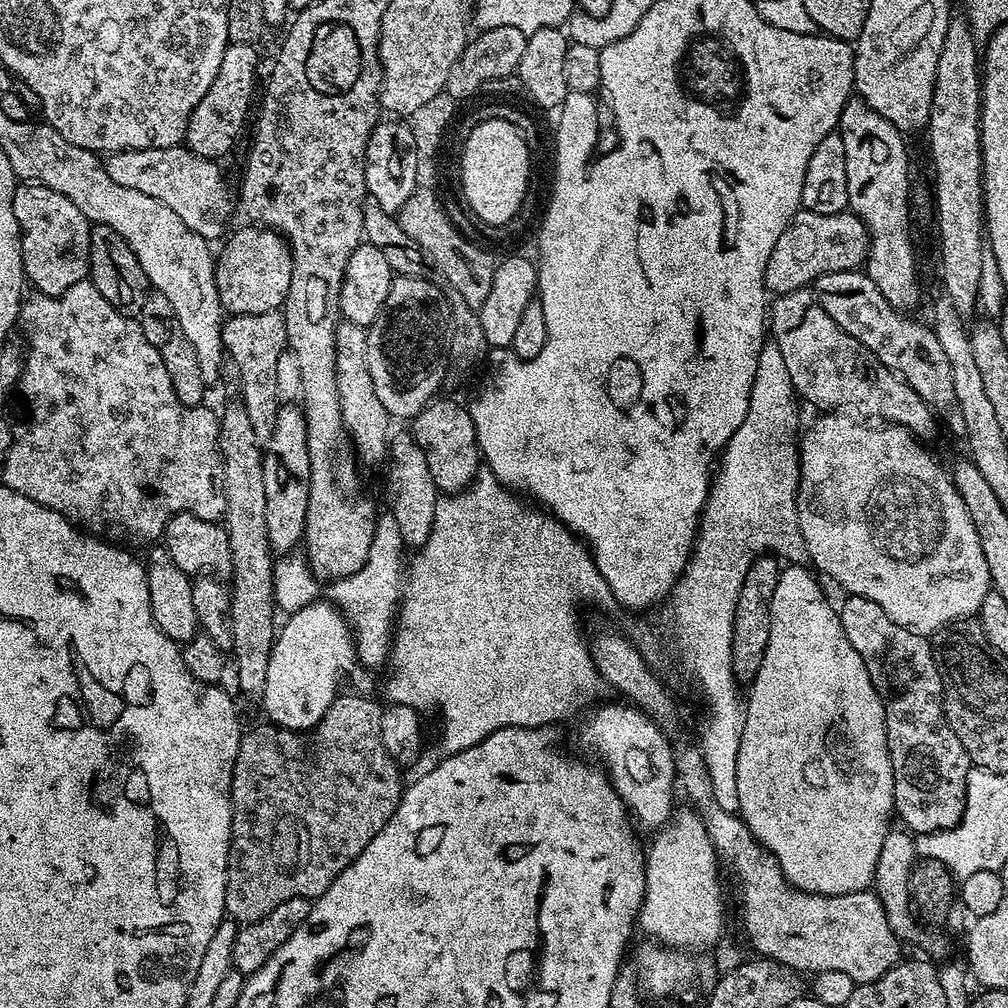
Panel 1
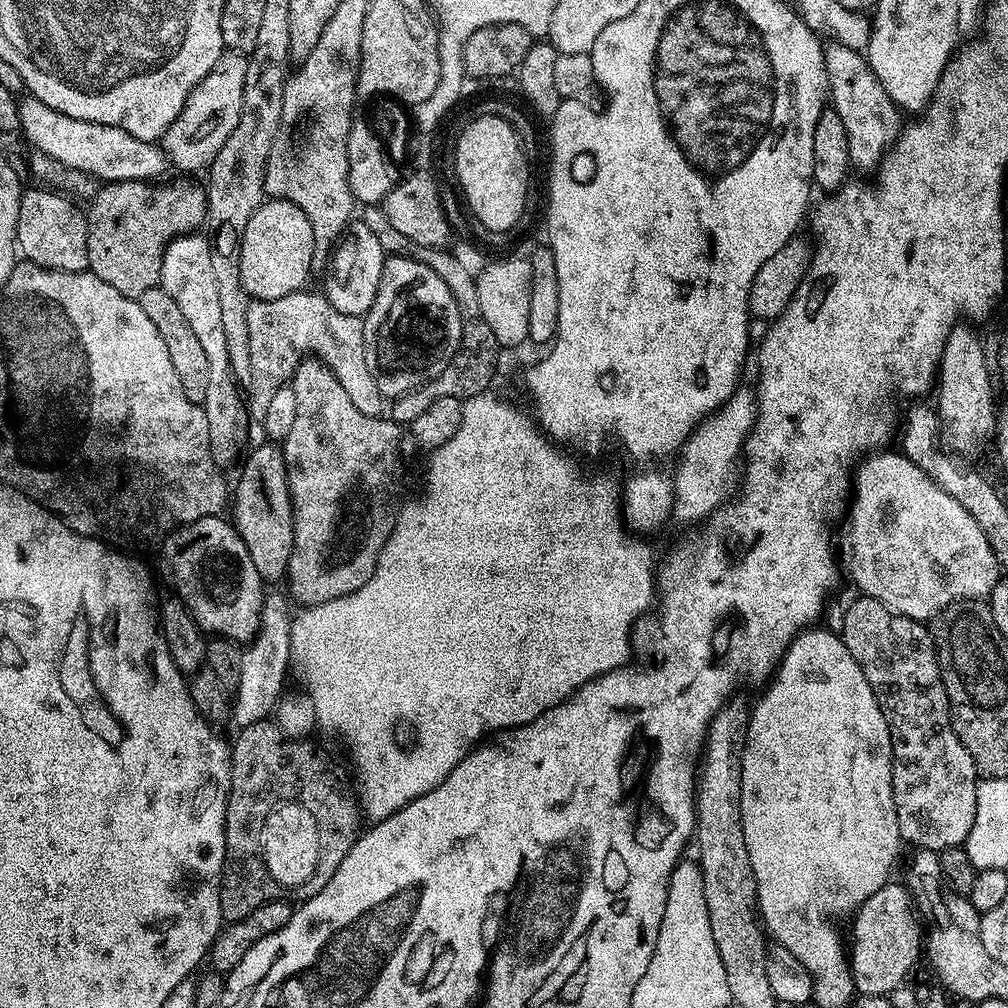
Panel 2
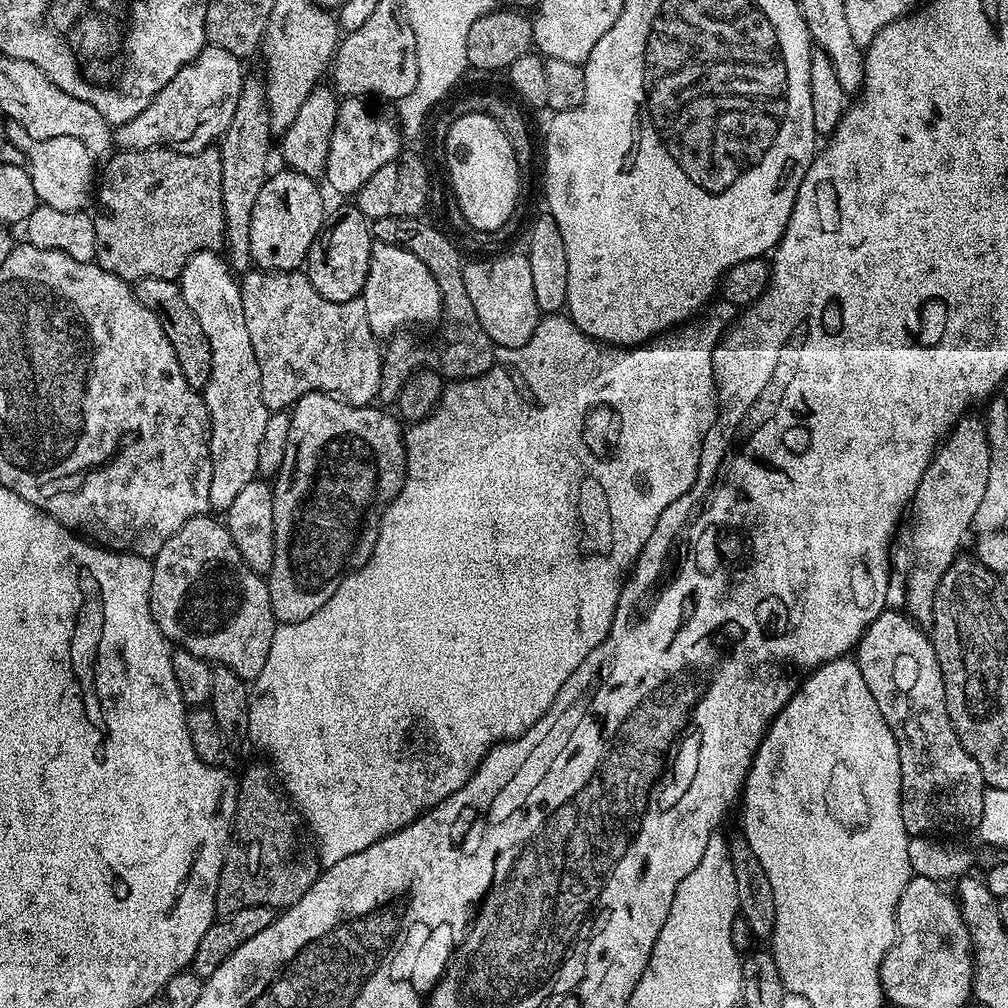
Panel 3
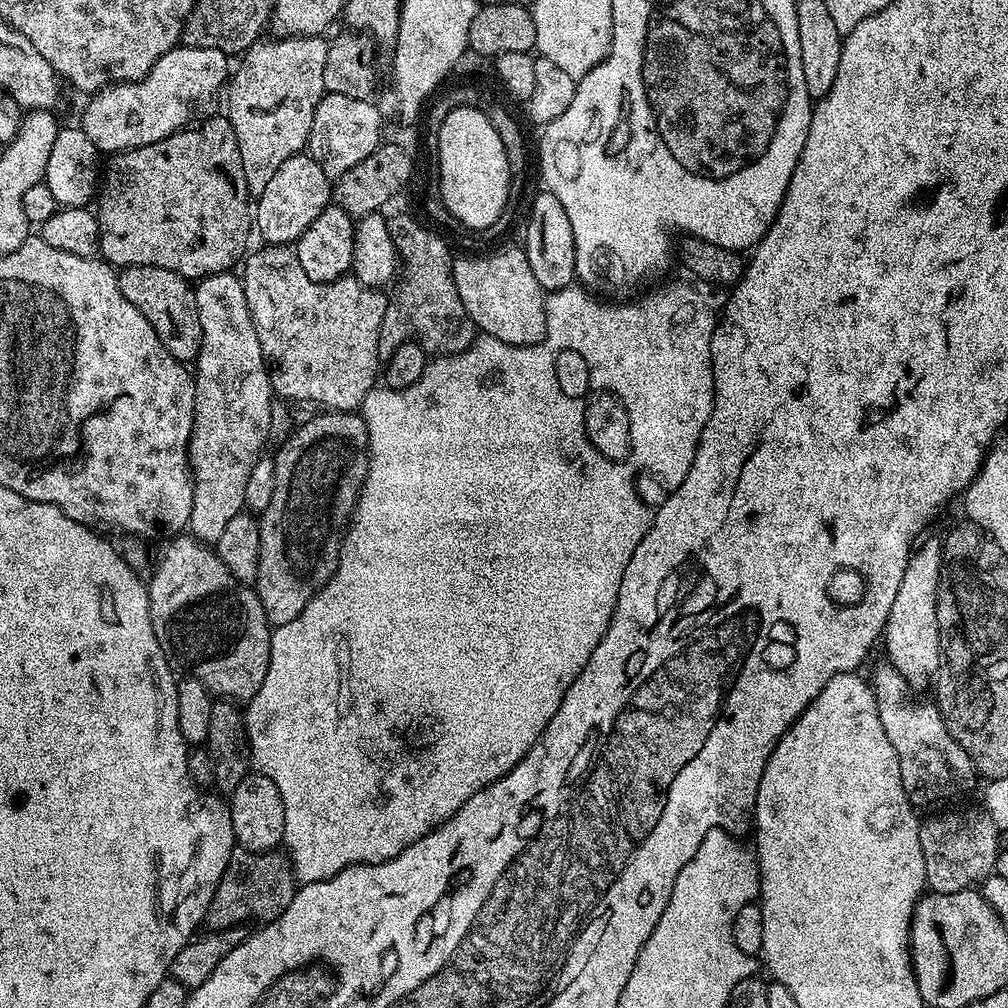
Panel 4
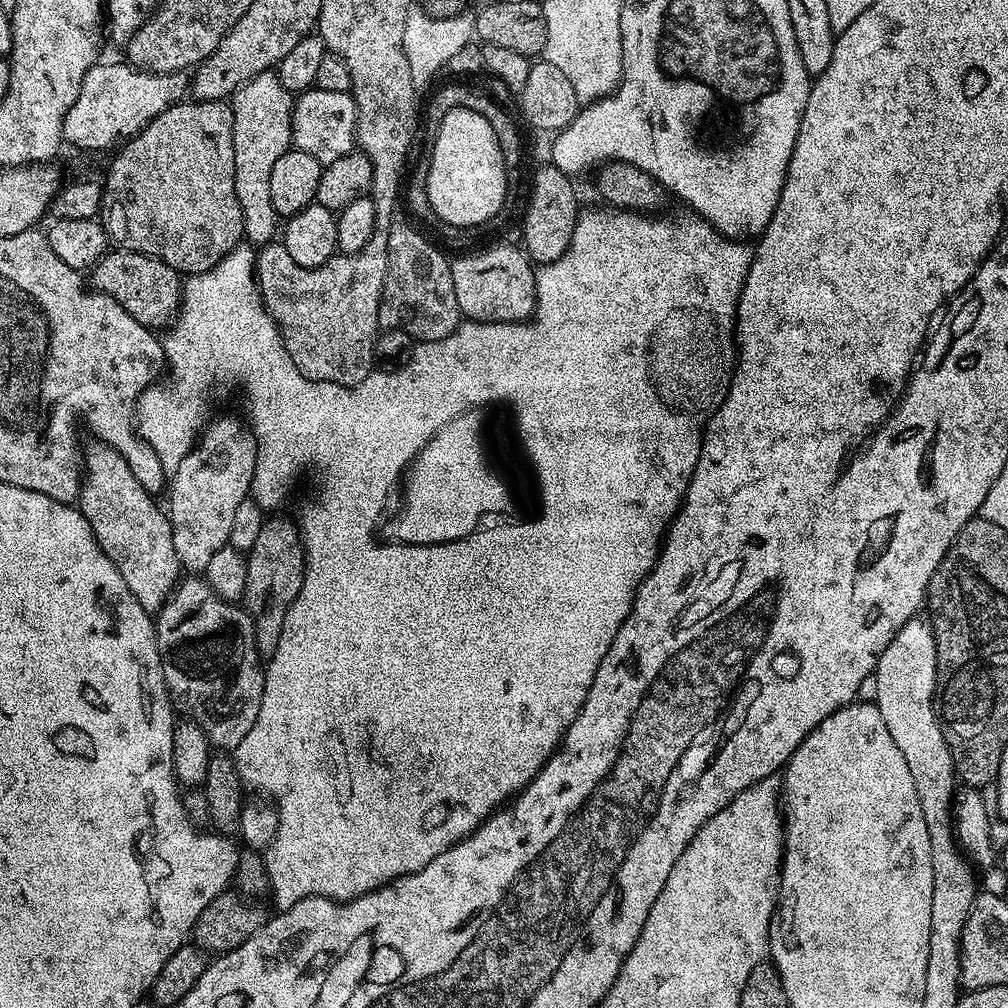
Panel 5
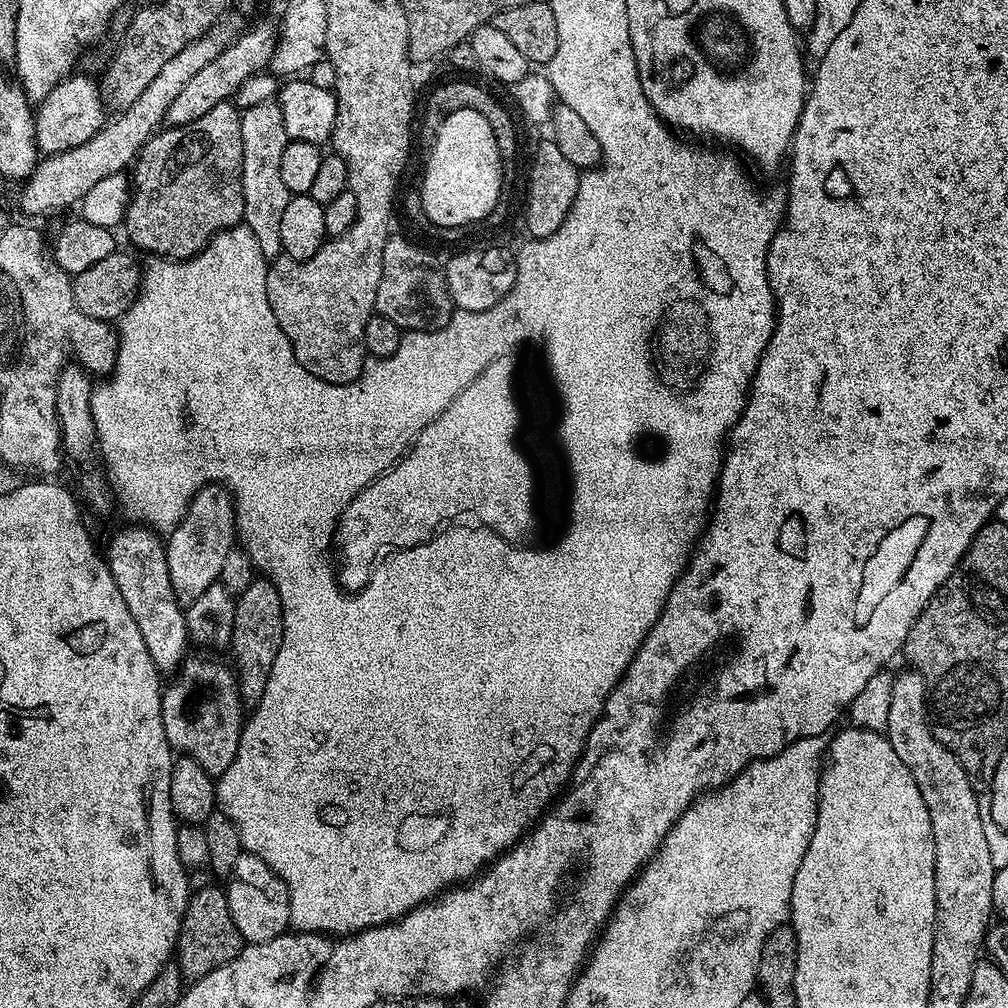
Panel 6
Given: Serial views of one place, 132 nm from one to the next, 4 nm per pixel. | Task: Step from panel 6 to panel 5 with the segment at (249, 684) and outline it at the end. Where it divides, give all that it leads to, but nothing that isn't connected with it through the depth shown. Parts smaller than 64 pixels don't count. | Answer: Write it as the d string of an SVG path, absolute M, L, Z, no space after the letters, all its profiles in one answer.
M284 516L265 519L259 531L258 540L246 553L246 590L242 601L254 622L256 645L261 657L273 656L282 634L286 610L298 598L304 581L304 541L300 538L300 529L295 519L287 520Z

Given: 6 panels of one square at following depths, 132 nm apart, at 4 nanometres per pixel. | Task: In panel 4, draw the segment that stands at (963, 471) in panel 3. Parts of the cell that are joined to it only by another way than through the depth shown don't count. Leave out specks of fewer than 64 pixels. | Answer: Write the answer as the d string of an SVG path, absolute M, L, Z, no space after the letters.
M925 539L913 551L898 585L898 594L890 606L890 618L886 618L882 648L888 651L887 663L892 664L913 688L920 688L940 671L940 627L938 626L938 590L942 567L942 544L939 539Z

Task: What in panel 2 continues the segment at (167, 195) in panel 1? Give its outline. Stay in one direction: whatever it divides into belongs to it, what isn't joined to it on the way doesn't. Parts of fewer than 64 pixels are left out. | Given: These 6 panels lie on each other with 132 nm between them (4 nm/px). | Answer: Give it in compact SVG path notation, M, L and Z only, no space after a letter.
M31 94L19 101L22 118L23 139L33 144L36 152L46 154L57 160L65 168L73 168L96 177L100 182L130 182L131 180L159 181L159 176L167 168L170 161L164 155L159 143L134 138L134 134L126 134L118 126L106 126L98 122L82 122L78 118L70 118L66 114L58 114L58 110L50 110Z

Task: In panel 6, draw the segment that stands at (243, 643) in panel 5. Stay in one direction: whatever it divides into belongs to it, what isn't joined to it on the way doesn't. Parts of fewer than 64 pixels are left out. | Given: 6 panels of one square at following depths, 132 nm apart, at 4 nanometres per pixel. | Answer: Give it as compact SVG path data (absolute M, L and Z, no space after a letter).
M189 655L179 667L179 671L171 677L172 685L163 689L160 705L162 706L162 726L166 730L166 738L177 753L194 758L202 770L213 778L219 778L223 772L230 770L230 762L234 762L234 754L238 754L240 735L246 723L246 705L240 698L240 685L236 683L236 674L231 667L211 660L211 655Z

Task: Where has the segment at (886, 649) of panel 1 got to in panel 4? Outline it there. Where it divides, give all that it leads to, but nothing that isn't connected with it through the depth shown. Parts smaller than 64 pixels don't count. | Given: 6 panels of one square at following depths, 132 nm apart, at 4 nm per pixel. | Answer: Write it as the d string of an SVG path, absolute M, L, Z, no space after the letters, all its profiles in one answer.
M881 662L873 670L870 683L876 694L882 730L886 730L886 738L890 738L890 746L894 746L898 754L902 786L912 807L923 810L966 791L974 777L972 763L966 750L962 750L962 746L954 742L950 730L946 730L946 722L935 703L911 704L908 701L910 685L896 667L887 662Z

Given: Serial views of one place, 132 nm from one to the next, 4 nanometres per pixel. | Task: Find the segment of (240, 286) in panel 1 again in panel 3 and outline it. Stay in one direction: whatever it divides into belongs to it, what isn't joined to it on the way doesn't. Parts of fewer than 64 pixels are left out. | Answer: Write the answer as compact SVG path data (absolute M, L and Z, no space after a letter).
M283 170L284 172L273 171L269 175L268 179L265 180L262 190L258 190L258 198L254 202L254 214L250 218L250 254L252 255L252 263L257 269L265 272L295 272L307 261L308 251L310 246L314 242L314 238L320 232L321 228L324 227L326 219L326 208L324 212L324 196L320 193L320 188L315 179L301 172L293 172L291 170Z

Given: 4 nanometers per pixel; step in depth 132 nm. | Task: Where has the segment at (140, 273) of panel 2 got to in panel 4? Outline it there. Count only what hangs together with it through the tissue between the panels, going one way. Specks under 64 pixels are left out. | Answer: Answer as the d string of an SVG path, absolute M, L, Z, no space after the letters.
M213 114L195 126L181 128L150 146L117 152L109 160L112 161L108 169L103 169L102 183L98 188L99 255L107 263L120 270L158 266L162 270L174 270L174 274L189 282L217 276L241 263L249 247L248 231L251 233L254 228L254 212L242 174L238 138L227 115Z

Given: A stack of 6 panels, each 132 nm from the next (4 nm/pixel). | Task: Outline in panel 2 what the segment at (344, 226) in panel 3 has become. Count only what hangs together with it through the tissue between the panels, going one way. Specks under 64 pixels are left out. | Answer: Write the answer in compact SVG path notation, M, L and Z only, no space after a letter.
M352 222L345 228L331 256L332 265L328 268L322 295L330 302L330 306L334 306L334 310L340 311L341 314L364 317L370 306L374 306L378 282L382 278L382 266L386 259L382 242L378 242L370 226L363 222Z

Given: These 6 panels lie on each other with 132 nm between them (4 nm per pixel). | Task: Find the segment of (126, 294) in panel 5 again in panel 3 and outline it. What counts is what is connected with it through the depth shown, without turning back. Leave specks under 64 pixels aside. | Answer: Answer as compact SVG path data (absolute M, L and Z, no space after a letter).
M146 278L135 281L134 291L138 302L146 306L162 322L162 330L166 330L166 338L174 346L174 354L178 354L178 366L182 366L182 374L186 374L186 382L197 390L202 390L210 382L210 342L206 342L206 334L202 334L202 326L198 326L198 318L190 306L186 306L186 298L182 298L182 290L176 280L166 278Z

